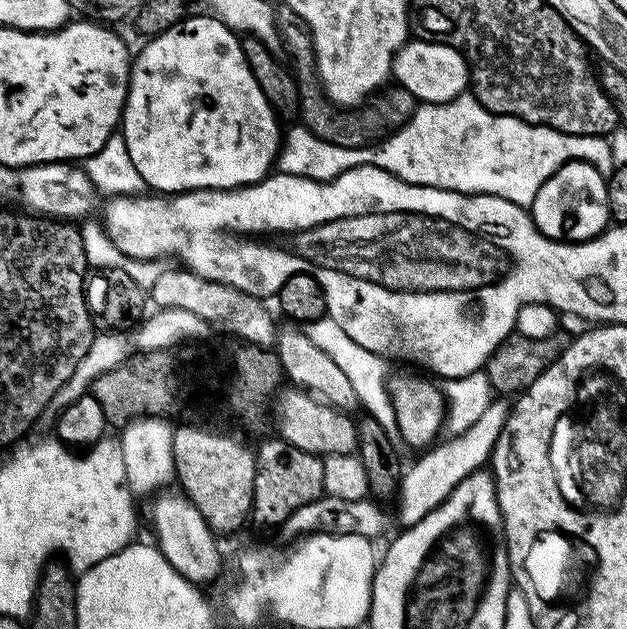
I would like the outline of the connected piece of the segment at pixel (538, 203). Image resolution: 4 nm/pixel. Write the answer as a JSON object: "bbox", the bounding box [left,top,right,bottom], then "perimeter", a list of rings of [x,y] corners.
{"bbox":[530,160,610,242],"perimeter":[[[570,160],[561,164],[556,173],[538,190],[530,205],[536,229],[551,240],[583,242],[600,235],[610,224],[606,176],[597,165],[587,160]]]}

